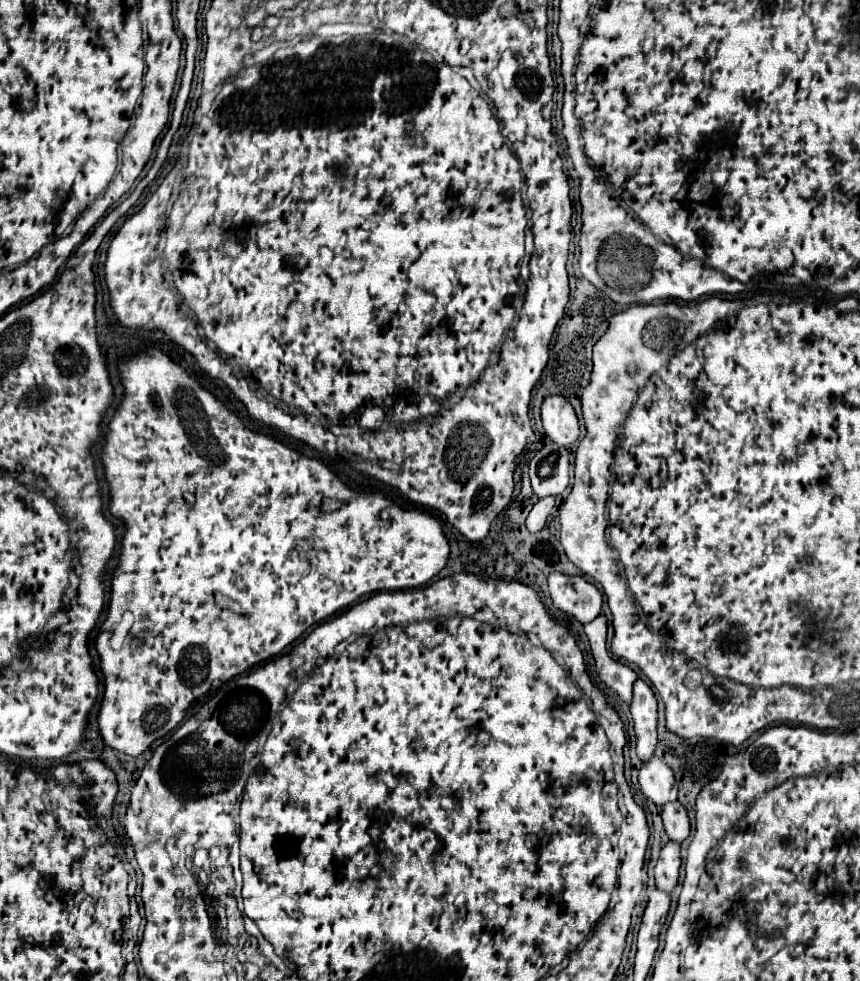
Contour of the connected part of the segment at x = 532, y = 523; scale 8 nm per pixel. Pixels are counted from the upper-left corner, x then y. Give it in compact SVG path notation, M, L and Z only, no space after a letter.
M553 497L539 499L539 501L535 503L535 507L531 509L531 513L529 513L529 517L527 517L527 529L529 529L529 533L539 533L539 531L545 527L547 517L549 517L549 513L551 513L551 509L553 509L553 503L555 503Z

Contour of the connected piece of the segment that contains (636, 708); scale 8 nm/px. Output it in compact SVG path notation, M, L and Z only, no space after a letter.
M637 679L633 685L631 715L637 735L637 755L643 763L647 763L657 747L657 701L643 679Z

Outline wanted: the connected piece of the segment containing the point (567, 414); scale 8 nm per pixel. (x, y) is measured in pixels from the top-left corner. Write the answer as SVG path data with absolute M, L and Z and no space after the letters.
M561 395L545 397L541 405L541 417L547 437L553 443L561 447L569 447L579 439L579 421L571 403L565 397Z

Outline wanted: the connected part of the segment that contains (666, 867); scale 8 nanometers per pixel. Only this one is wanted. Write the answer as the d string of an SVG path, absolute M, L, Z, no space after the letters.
M667 843L661 849L659 861L655 865L655 887L659 891L671 893L679 881L679 867L681 867L681 857L679 857L679 845L677 843Z

